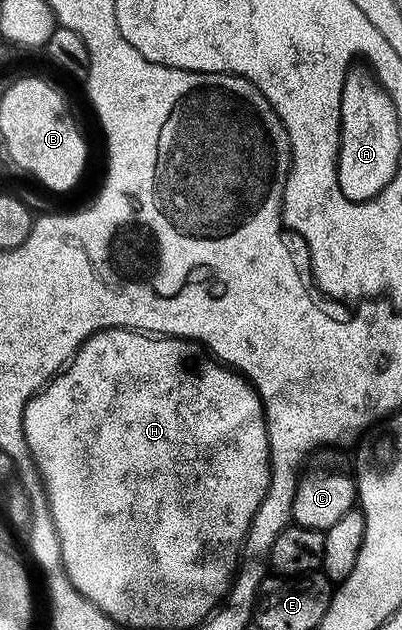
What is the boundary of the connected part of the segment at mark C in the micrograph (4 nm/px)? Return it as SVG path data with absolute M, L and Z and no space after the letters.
M320 449L306 460L295 489L291 517L296 524L311 530L325 532L357 503L357 488L352 464L339 449Z

